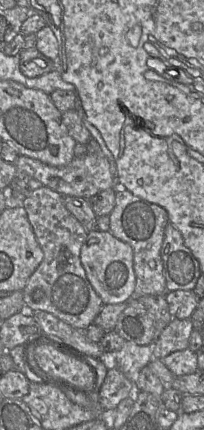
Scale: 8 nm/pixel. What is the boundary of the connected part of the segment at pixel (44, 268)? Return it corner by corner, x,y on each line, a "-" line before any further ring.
46,186
30,191
23,208
43,251
43,260
22,290
26,310
48,312
76,329
94,324
104,303
87,279
80,259
87,231
67,210
62,195

